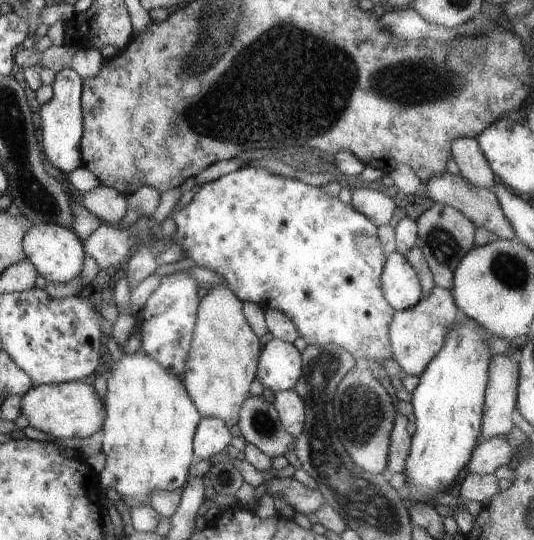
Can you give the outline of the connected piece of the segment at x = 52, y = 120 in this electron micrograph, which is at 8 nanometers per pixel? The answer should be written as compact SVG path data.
M63 67L55 73L55 79L53 79L50 87L53 89L51 99L39 107L42 153L52 167L61 173L67 174L83 165L79 152L79 141L83 131L81 112L82 79L73 69Z

